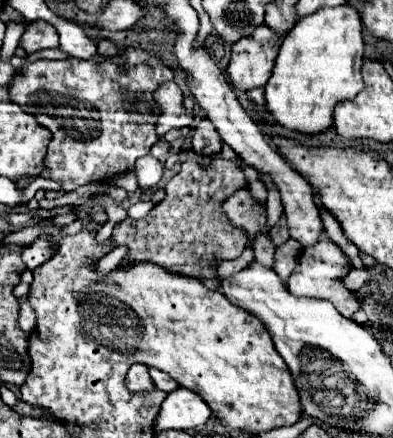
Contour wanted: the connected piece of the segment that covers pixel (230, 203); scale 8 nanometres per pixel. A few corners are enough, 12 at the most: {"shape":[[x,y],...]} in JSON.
{"shape":[[239,188],[221,204],[235,228],[247,232],[247,248],[267,226],[267,206]]}

